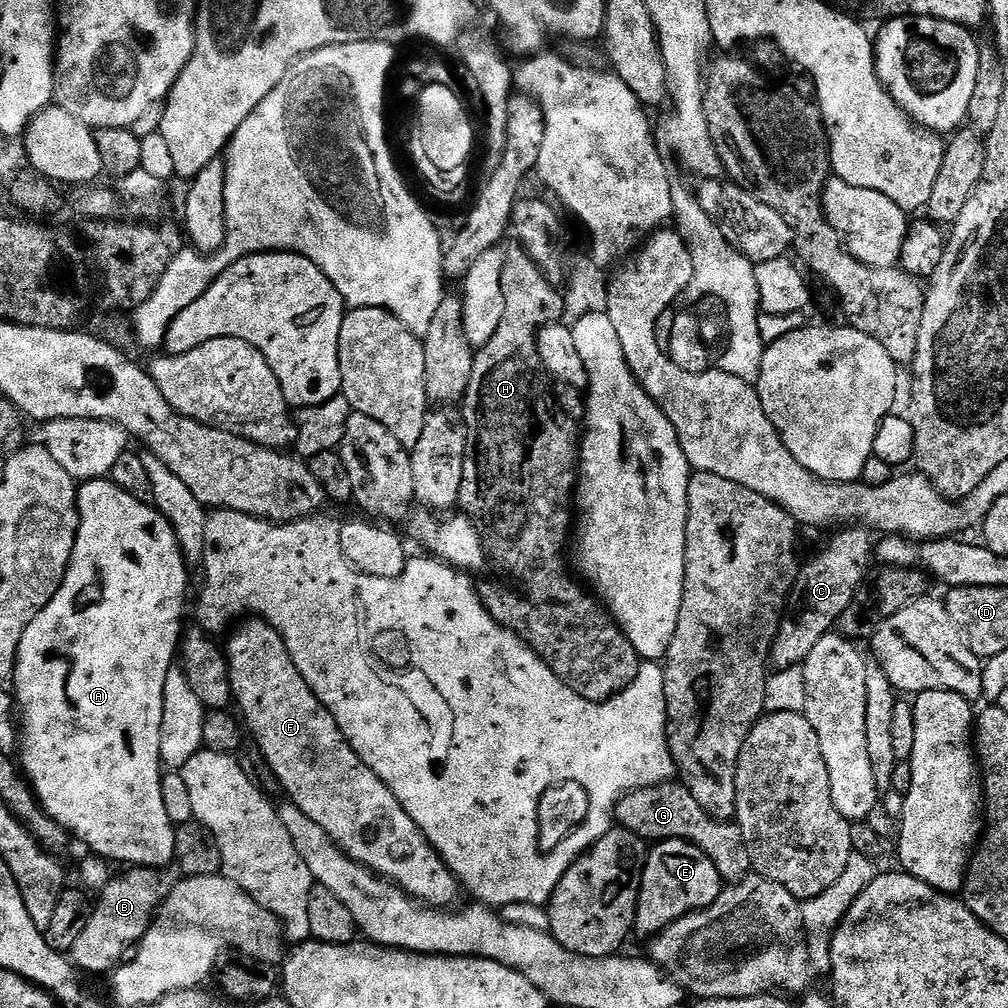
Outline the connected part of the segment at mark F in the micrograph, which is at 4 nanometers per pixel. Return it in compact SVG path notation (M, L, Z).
M259 618L241 619L235 628L236 633L226 643L234 704L244 715L247 735L252 735L269 770L284 787L285 797L310 822L318 822L354 862L398 885L427 907L451 909L462 893L460 881L426 842L414 818L402 810L398 798L390 794L390 786L354 754L350 742L338 730L334 714L318 702L298 674L298 666L294 666L278 630Z

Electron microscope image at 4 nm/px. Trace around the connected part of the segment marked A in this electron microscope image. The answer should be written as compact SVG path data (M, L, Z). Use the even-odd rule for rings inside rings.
M111 479L102 480L85 480L79 485L76 494L76 505L80 511L80 525L76 531L76 541L74 542L74 550L72 557L68 563L68 569L64 575L62 586L58 590L58 594L54 594L54 598L50 598L48 605L34 618L34 622L30 622L30 626L26 626L26 630L22 634L22 642L18 646L18 658L16 659L16 671L14 673L14 700L18 705L18 720L22 725L22 731L18 736L18 760L22 765L22 771L32 786L35 799L39 806L46 810L46 814L50 818L54 818L54 822L58 822L65 833L77 836L82 843L88 847L89 853L97 856L103 856L109 862L124 864L123 866L135 866L138 868L151 868L153 870L161 870L167 864L171 865L175 861L174 854L174 838L176 837L177 825L170 822L170 817L166 815L166 806L162 803L162 765L160 762L160 747L162 746L162 710L163 710L163 694L165 693L166 674L174 667L174 661L178 656L178 645L182 635L182 623L180 619L184 616L184 599L188 596L188 571L189 565L186 563L183 554L178 546L178 538L174 534L174 530L170 526L170 522L166 522L166 518L156 509L149 501L139 500L130 494L126 494L126 490L122 490L117 484L112 483Z

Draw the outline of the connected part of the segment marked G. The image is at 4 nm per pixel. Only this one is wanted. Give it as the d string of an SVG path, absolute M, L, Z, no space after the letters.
M683 783L655 784L649 788L640 788L636 792L629 792L616 805L614 820L617 825L622 826L623 831L632 832L645 842L685 840L694 846L698 846L698 850L702 850L702 854L706 854L706 858L710 858L710 862L714 862L720 879L725 885L739 884L741 880L745 880L752 872L750 850L746 850L746 842L742 838L742 830L739 826L734 822L715 820L713 816L706 814L706 810L702 810L702 806L698 806L697 800L694 799L694 794L690 794L690 790L684 787Z

